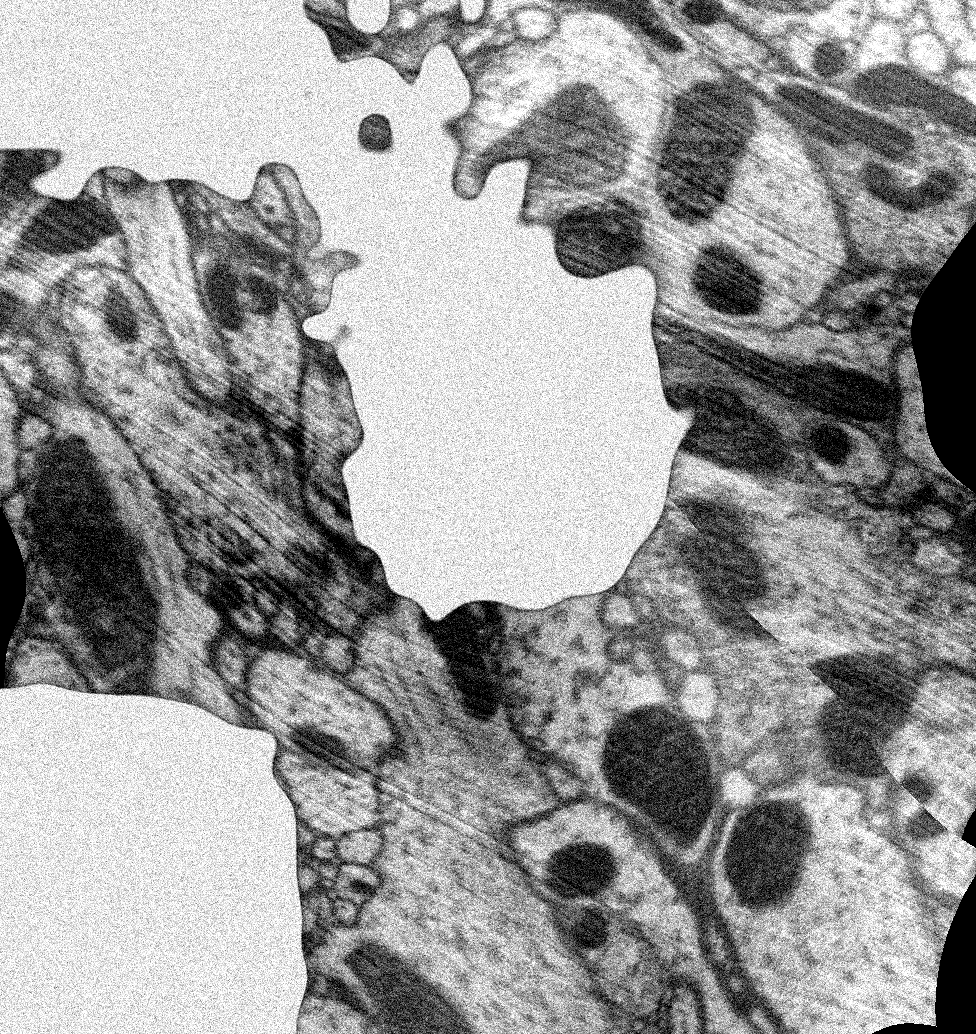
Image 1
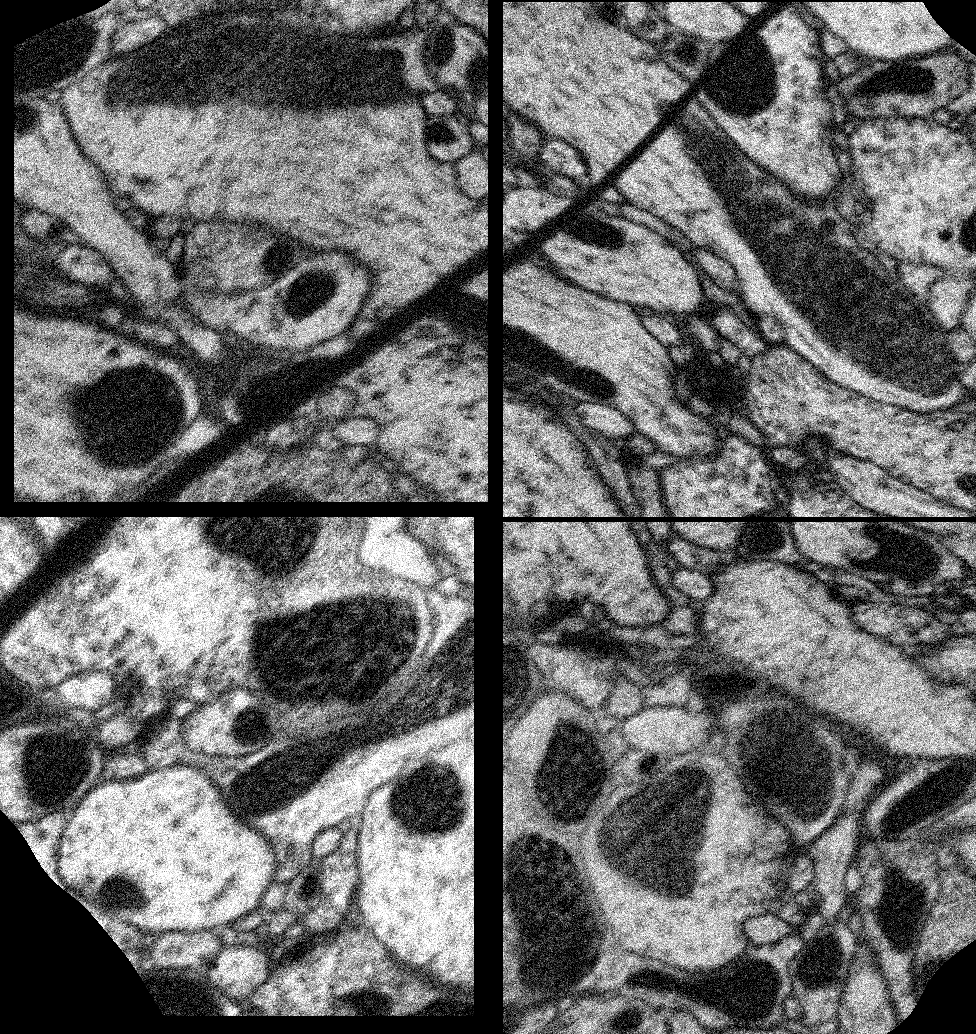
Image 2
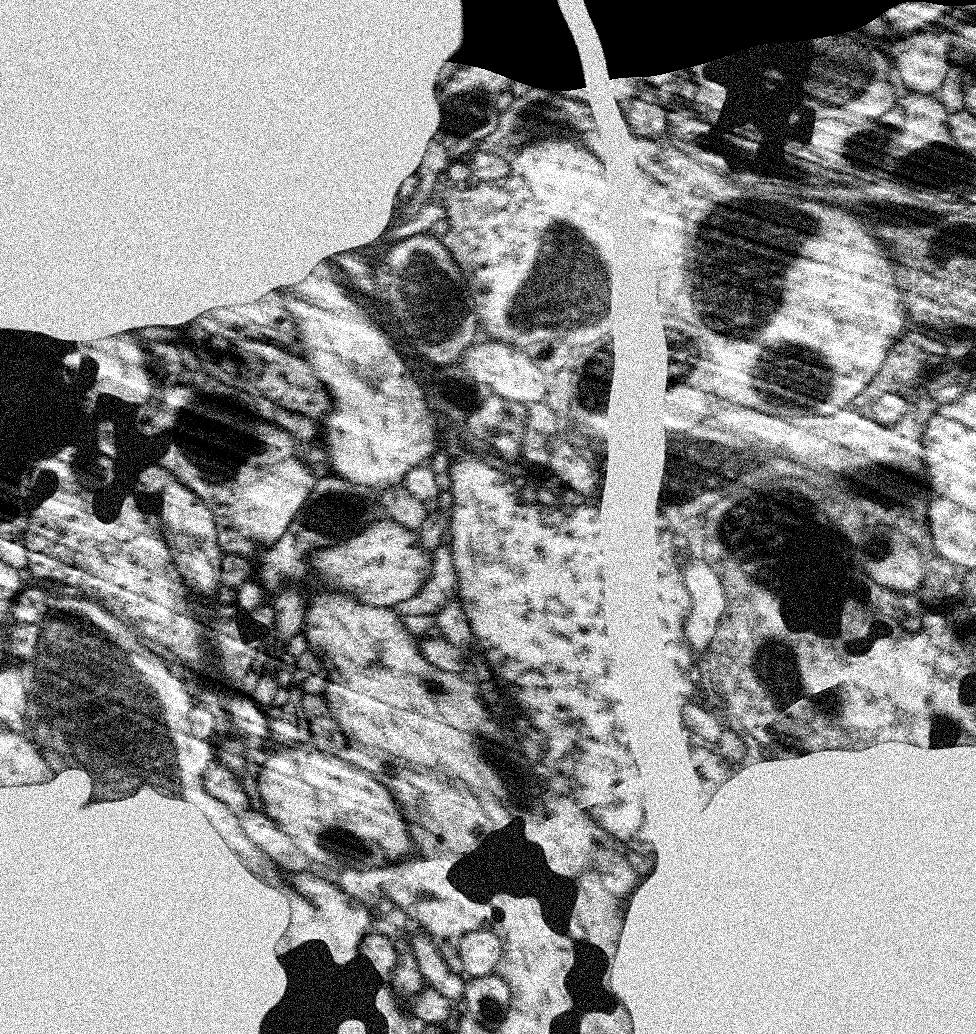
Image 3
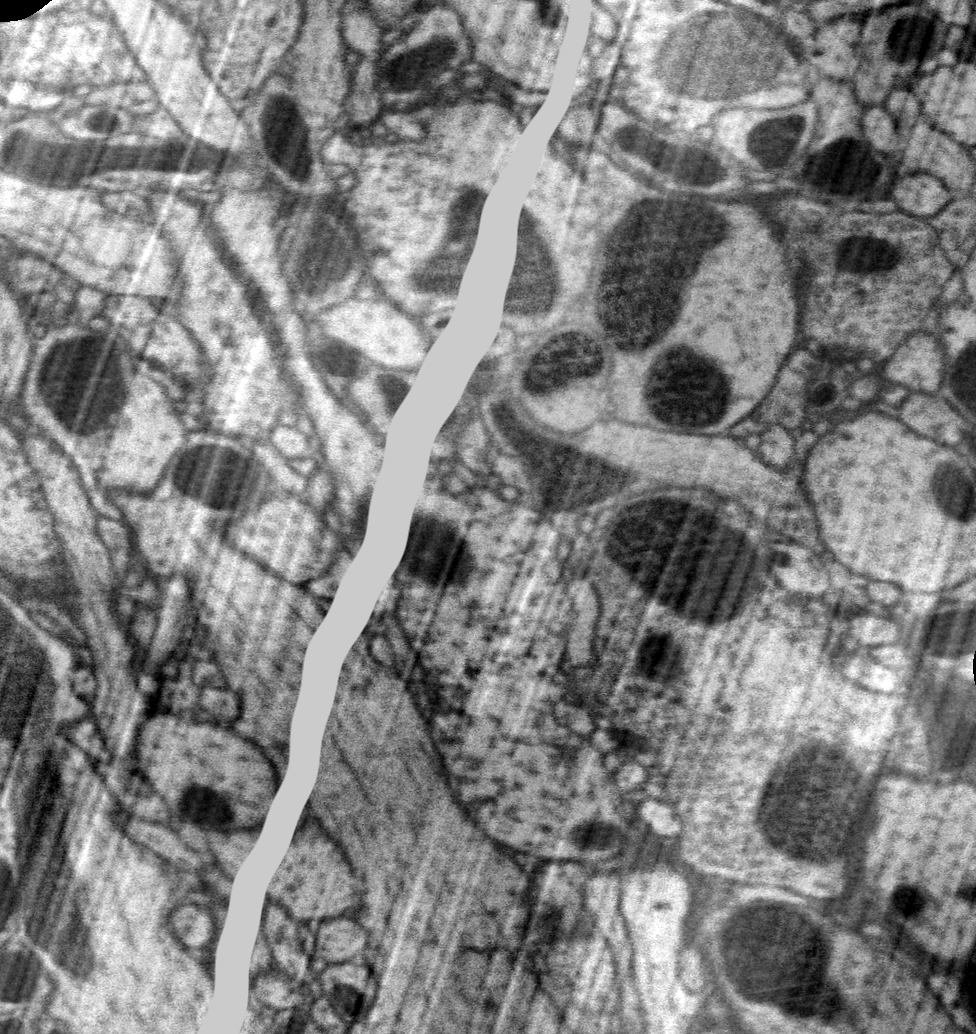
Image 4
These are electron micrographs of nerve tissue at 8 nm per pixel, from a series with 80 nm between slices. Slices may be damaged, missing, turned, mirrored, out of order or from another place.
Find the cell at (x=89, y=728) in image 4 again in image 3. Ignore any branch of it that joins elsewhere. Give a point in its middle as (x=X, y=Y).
(x=221, y=783)

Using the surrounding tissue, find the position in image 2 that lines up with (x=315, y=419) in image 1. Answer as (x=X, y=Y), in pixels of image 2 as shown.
(x=763, y=487)

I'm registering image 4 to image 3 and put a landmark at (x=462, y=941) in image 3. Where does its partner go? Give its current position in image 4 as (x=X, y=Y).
(x=321, y=934)

